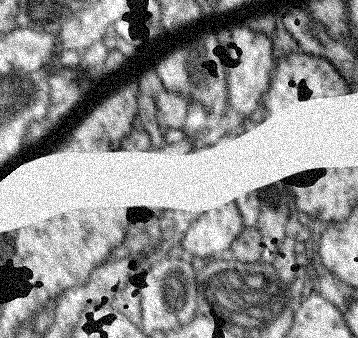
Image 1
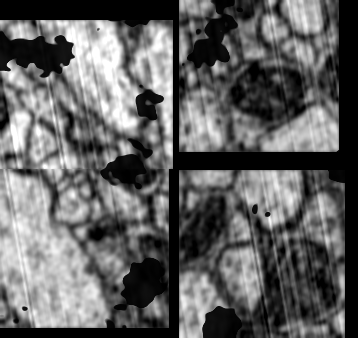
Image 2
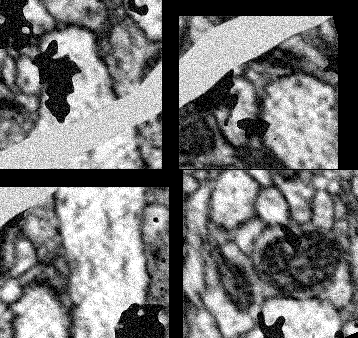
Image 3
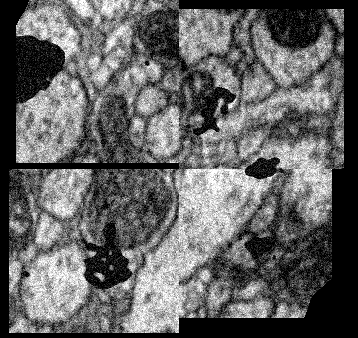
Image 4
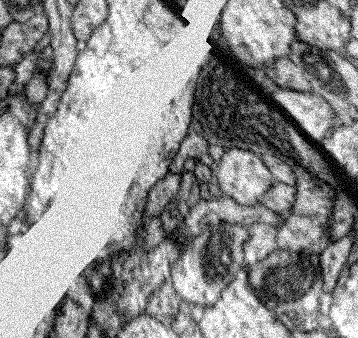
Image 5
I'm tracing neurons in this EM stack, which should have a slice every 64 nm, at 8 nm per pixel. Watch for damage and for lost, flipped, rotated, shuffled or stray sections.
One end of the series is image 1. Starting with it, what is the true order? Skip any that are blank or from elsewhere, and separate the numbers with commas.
1, 3, 2, 4, 5

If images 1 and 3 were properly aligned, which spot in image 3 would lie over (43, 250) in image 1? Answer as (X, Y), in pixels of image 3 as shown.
(99, 334)

